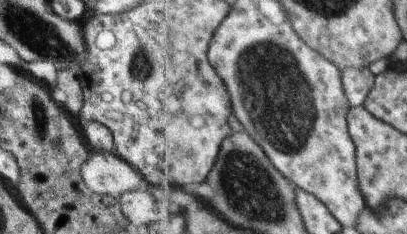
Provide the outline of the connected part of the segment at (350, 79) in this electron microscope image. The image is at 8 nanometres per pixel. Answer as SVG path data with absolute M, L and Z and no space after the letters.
M342 68L342 81L344 91L348 97L350 105L364 106L376 85L376 76L369 68Z

